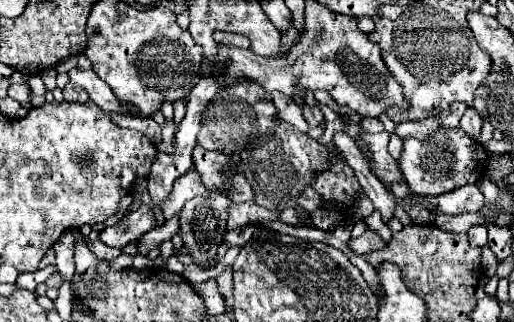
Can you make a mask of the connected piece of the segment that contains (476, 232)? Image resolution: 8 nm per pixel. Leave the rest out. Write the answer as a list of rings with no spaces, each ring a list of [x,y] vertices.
[[[473,225],[469,231],[469,243],[475,247],[483,247],[487,243],[487,225]]]

